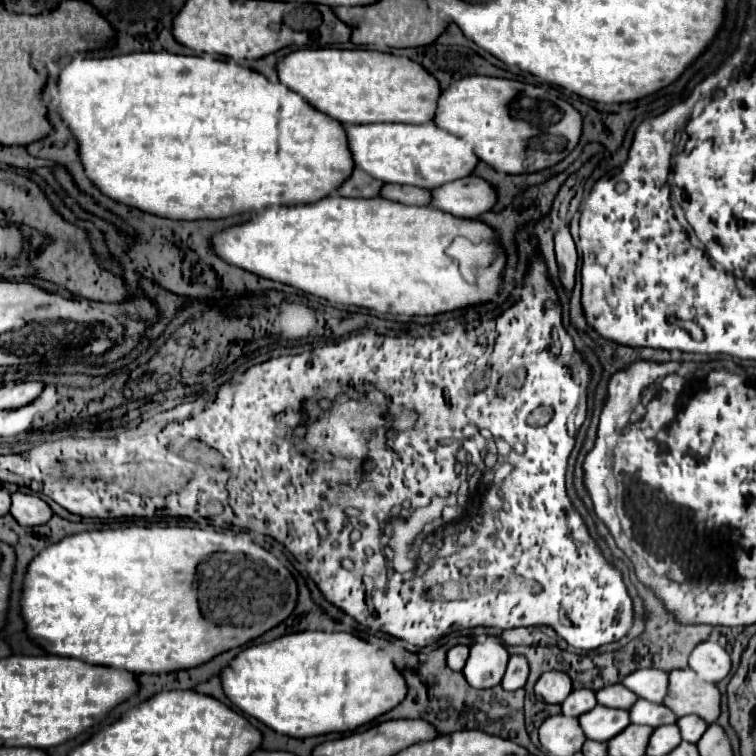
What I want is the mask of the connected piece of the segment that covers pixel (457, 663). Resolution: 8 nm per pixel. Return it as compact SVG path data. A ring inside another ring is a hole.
M454 646L448 650L448 668L460 672L468 660L468 646Z

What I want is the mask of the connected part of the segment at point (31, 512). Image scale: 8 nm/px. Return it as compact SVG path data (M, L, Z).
M22 492L12 494L10 514L22 526L40 526L52 518L50 506L40 496L22 494Z

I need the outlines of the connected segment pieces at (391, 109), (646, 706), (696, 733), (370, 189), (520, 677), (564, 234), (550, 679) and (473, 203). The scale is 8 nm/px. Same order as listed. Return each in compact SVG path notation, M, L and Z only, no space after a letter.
M300 48L276 62L278 84L302 96L312 108L342 124L372 122L430 122L438 102L438 82L420 64L406 56L382 54L374 50Z
M636 700L628 712L630 712L630 722L640 724L640 726L658 728L662 724L674 724L676 722L674 714L670 714L670 710L666 706L646 702L646 700Z
M694 714L692 716L682 716L676 724L680 728L682 740L684 742L692 742L692 744L696 744L702 738L702 734L706 732L706 728L708 728L708 724L702 722L702 718L698 718Z
M354 170L350 174L350 178L340 184L336 194L348 196L348 198L374 198L374 196L378 196L378 190L382 188L382 184L384 182L378 182L376 178L370 178L368 174Z
M512 656L500 686L508 692L514 692L526 684L526 678L528 678L528 664L526 664L524 656Z
M562 226L554 234L554 242L556 242L556 260L560 266L560 280L568 290L572 290L578 256L576 256L576 246L574 246L574 240L572 240L568 226Z
M544 672L534 686L536 698L546 704L562 704L570 692L572 682L564 672Z
M466 176L432 190L430 208L456 218L478 218L496 202L494 188L476 176Z

